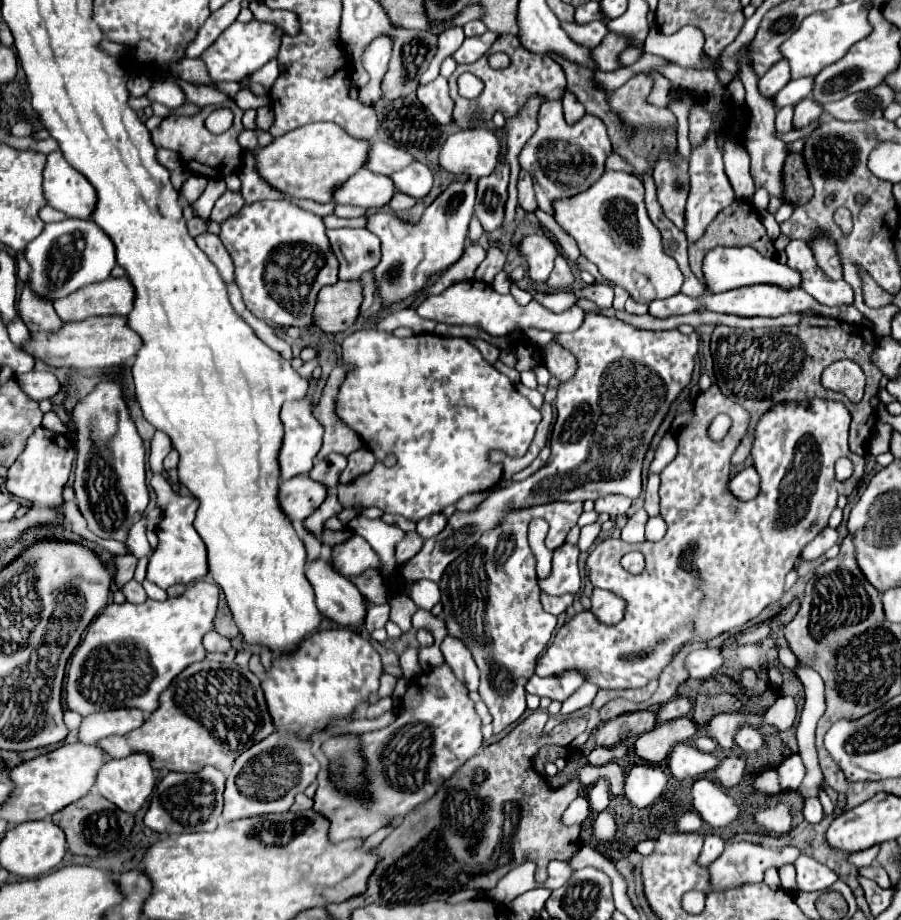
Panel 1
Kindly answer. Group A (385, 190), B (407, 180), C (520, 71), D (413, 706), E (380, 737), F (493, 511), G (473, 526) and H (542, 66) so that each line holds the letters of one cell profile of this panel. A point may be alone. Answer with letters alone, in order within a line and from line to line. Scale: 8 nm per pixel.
A
B
C H
D E
F G

